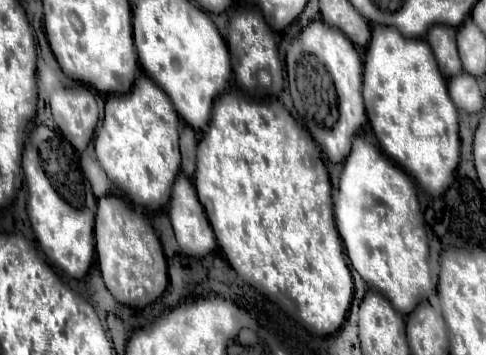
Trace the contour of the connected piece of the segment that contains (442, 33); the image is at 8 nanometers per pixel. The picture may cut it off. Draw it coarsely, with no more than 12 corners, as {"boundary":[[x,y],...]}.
{"boundary":[[433,26],[427,42],[447,80],[463,72],[455,28]]}

